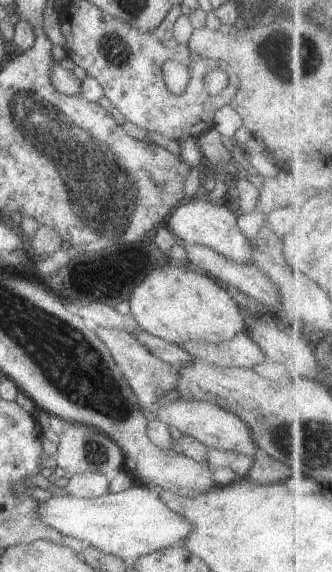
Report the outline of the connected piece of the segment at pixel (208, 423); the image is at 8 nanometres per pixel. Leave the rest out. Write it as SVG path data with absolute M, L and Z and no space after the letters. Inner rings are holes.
M179 397L175 402L159 406L151 417L164 422L168 427L175 426L182 434L196 438L208 449L238 452L244 456L255 456L258 451L255 440L252 440L250 428L236 414L224 410L222 406L214 406L206 401L184 400Z

